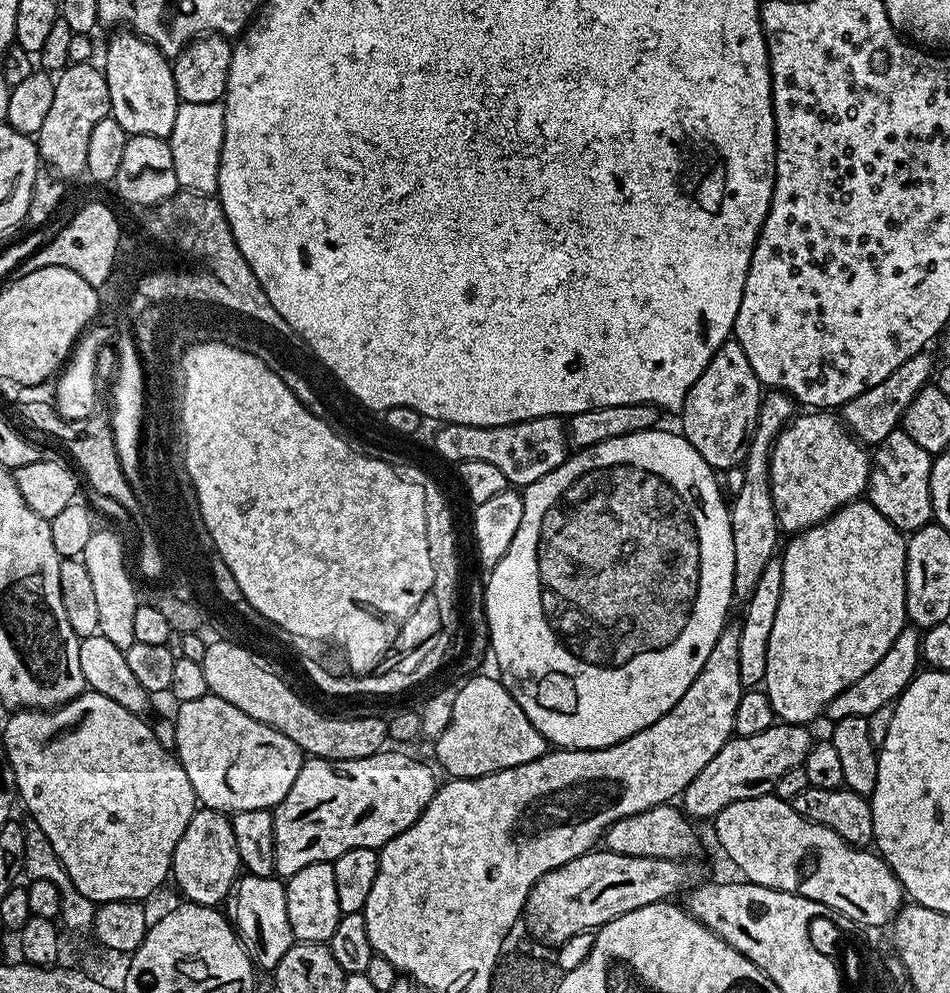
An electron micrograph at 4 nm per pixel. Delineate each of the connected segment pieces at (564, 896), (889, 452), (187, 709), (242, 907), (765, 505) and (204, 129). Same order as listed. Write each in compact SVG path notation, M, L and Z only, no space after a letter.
M607 850L587 852L538 878L524 903L522 924L538 943L559 946L574 934L598 930L614 918L630 914L630 910L671 901L678 892L701 883L705 879L704 868L696 863L700 862L630 858Z
M899 427L895 428L890 434L886 434L886 438L880 444L875 445L870 459L872 472L868 476L866 499L869 504L875 506L878 514L882 514L882 518L886 518L899 532L905 534L914 533L919 528L933 523L930 494L933 453L922 450L922 446L918 446L918 442L914 442L914 438L910 438L910 434L906 434L903 427Z
M211 694L202 698L194 698L194 702L179 702L177 709L176 716L174 715L176 726L175 755L180 763L184 765L186 778L190 778L190 786L194 786L194 794L203 807L212 808L215 812L225 814L241 812L242 810L262 810L263 808L272 810L282 802L282 798L286 798L286 794L290 794L290 786L294 786L294 778L298 778L298 770L304 764L306 756L305 753L300 751L300 747L297 744L290 742L290 738L286 738L286 734L282 734L278 730L274 730L270 726L250 718L250 714L242 714L242 710L238 710L238 706L230 706L230 702Z
M248 874L235 885L234 900L235 896L234 928L244 945L244 951L251 956L252 963L257 969L276 969L278 962L282 962L282 954L286 954L286 950L290 950L290 946L294 943L290 918L286 914L284 884L272 876Z
M779 390L765 391L760 397L756 429L752 431L752 438L743 451L742 467L745 478L742 490L731 497L728 510L730 530L734 538L732 594L740 602L746 602L750 594L754 594L754 586L758 586L758 578L762 578L762 570L766 570L766 562L773 560L778 552L776 539L782 536L782 529L776 520L774 500L770 490L770 458L778 434L788 425L788 421L794 415L792 407L794 407L794 401L788 393Z
M182 102L174 114L174 130L166 138L174 158L174 175L186 192L212 194L218 186L218 166L226 130L226 110L221 102Z

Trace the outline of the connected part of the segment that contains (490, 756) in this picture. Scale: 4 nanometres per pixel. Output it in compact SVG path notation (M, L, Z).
M472 674L464 685L456 688L454 698L454 714L450 714L450 726L435 737L436 760L452 778L473 780L479 776L489 776L502 770L510 770L522 766L526 762L534 762L534 758L542 758L550 750L548 739L536 729L534 722L526 718L526 710L518 706L518 702L509 694L507 686L495 675L482 676Z

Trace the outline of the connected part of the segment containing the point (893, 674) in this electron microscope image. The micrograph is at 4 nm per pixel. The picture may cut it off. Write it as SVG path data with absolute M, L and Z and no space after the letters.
M905 626L898 634L898 638L894 638L894 642L890 642L890 650L886 650L882 659L874 662L874 666L870 666L870 670L866 670L866 674L862 674L862 678L858 678L858 682L846 686L846 690L842 690L842 694L838 694L830 701L826 709L829 721L869 717L878 710L895 705L896 700L904 693L909 682L918 675L918 669L921 667L921 635L921 629Z

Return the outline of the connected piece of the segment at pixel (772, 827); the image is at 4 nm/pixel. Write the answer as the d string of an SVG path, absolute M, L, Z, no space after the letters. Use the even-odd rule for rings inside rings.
M774 794L735 800L714 817L716 840L720 848L740 867L745 881L758 886L773 888L779 892L792 892L796 896L805 896L814 902L822 902L833 913L845 916L856 924L865 924L868 928L880 928L891 925L906 900L898 878L889 870L887 862L875 851L868 848L855 848L847 844L834 830L806 820L792 808L787 800L779 800Z

